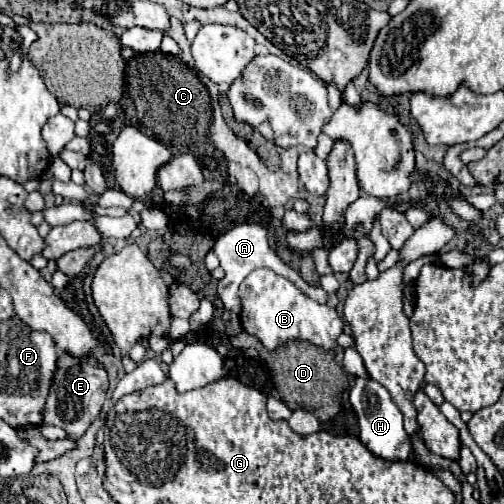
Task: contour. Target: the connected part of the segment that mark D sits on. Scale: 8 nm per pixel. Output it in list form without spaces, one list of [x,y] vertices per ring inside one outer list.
[[[245,331],[231,337],[231,345],[237,347],[237,349],[253,347],[253,349],[259,351],[261,359],[267,363],[267,367],[273,373],[273,383],[275,383],[281,399],[287,403],[289,409],[293,409],[293,411],[295,409],[305,409],[305,411],[311,411],[311,413],[317,411],[317,418],[321,422],[333,419],[340,412],[341,397],[339,395],[342,395],[350,384],[350,379],[347,373],[343,371],[343,367],[337,365],[343,359],[343,349],[341,347],[337,347],[335,351],[325,351],[325,355],[323,355],[323,349],[313,345],[313,343],[289,341],[283,347],[279,347],[275,351],[269,351],[267,347],[261,345],[261,341],[257,337],[247,335]]]

